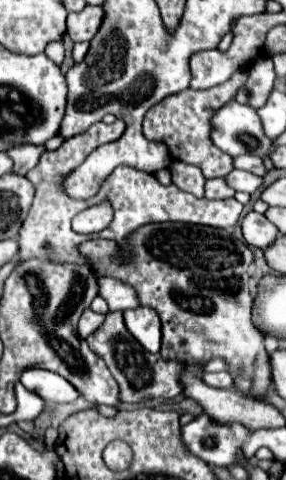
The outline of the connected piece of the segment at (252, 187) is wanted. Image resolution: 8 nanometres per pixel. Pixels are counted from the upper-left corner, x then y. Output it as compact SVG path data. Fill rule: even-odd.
M234 169L230 171L226 177L226 183L234 189L234 191L244 191L244 193L254 193L260 185L262 185L262 177L256 177L248 171L240 171L240 169Z

